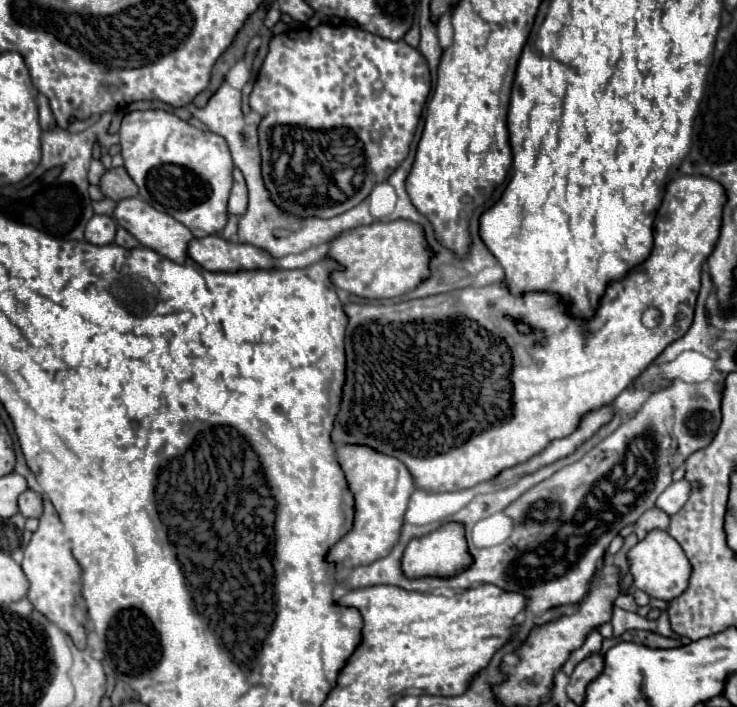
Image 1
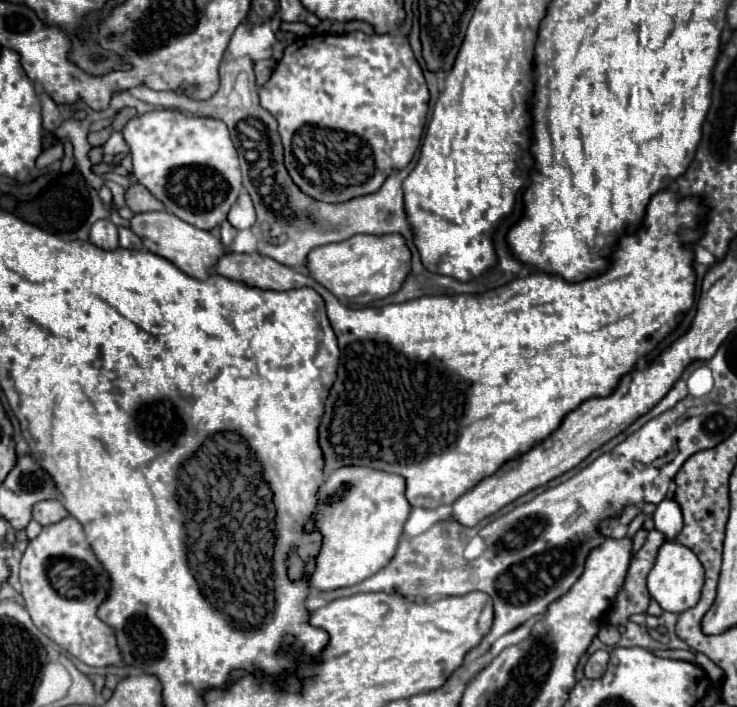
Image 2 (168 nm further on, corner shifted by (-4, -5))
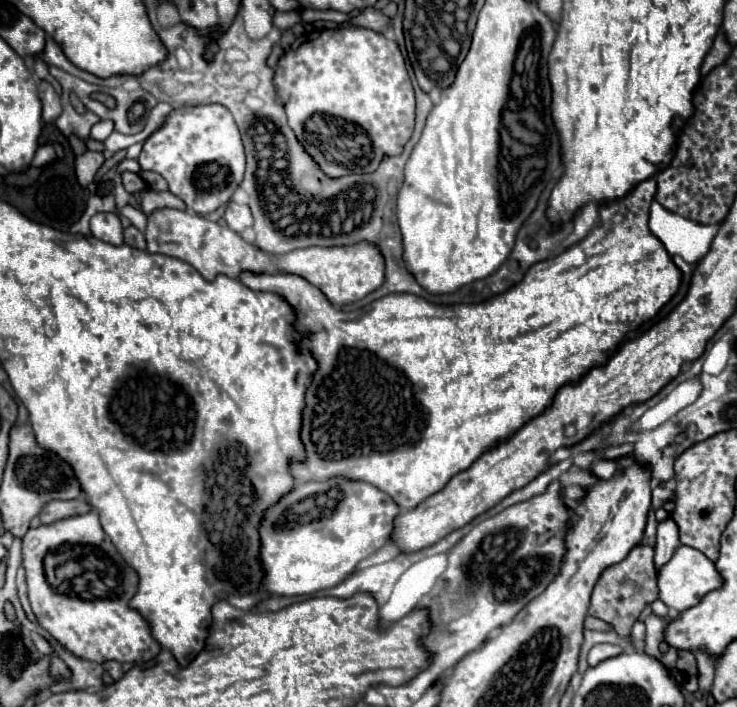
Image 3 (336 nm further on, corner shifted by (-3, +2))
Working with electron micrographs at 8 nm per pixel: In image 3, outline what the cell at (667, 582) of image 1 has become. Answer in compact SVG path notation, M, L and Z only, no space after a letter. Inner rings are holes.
M681 545L675 549L673 557L663 567L659 567L657 585L659 585L659 599L669 609L675 609L677 613L681 613L687 607L695 607L695 603L699 603L699 599L703 599L709 591L717 589L721 585L721 575L717 573L715 563L711 563L701 551Z

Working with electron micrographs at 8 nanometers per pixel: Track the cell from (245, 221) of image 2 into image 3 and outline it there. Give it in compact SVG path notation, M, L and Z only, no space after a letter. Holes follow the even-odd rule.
M231 201L227 205L227 211L225 211L225 221L227 221L229 229L233 229L237 233L241 233L243 229L251 227L253 225L253 215L251 215L249 205L241 205L241 203Z

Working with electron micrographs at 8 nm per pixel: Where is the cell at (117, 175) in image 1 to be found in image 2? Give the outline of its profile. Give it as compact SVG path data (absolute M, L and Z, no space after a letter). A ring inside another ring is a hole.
M132 184L126 190L126 204L132 212L150 212L150 210L164 210L164 204L154 198L142 184Z

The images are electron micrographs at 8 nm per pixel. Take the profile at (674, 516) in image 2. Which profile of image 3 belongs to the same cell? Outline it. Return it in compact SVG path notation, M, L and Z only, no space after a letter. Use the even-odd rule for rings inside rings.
M667 517L657 525L657 545L655 545L655 565L661 567L667 563L673 555L673 551L679 547L679 527L677 523Z

